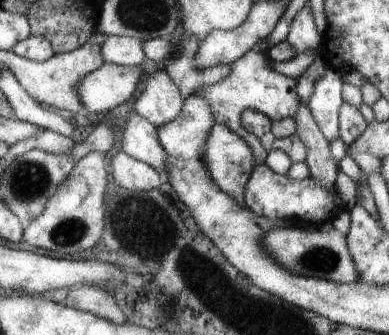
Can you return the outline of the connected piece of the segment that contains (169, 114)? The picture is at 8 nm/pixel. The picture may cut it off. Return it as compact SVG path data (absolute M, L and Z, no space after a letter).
M165 70L153 71L145 79L143 91L135 99L133 109L139 117L150 121L151 125L161 127L179 115L183 100L178 87Z

